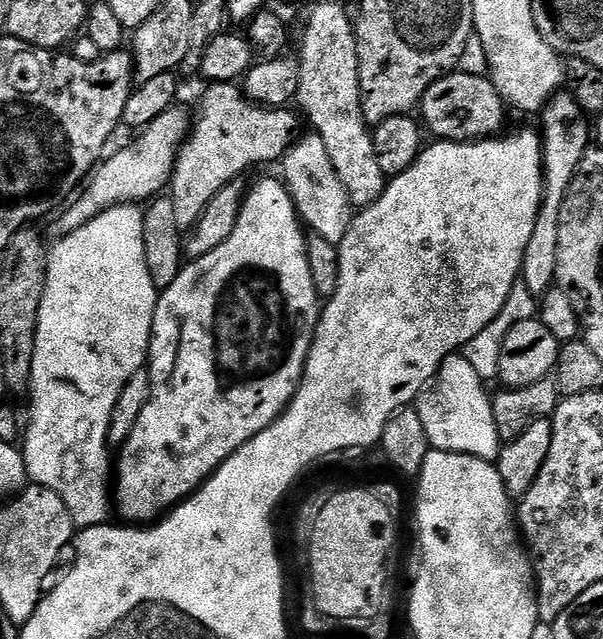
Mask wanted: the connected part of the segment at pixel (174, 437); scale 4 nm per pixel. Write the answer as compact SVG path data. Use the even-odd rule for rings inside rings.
M278 178L263 179L242 200L239 216L235 219L235 227L209 253L199 259L190 260L182 268L171 285L161 291L155 304L155 316L151 322L151 338L149 340L149 370L151 372L151 395L147 398L145 409L141 409L141 417L132 429L127 442L122 444L117 459L119 480L113 483L113 499L117 511L124 515L124 520L135 525L143 525L148 521L158 520L173 507L178 507L188 495L198 491L205 480L210 477L221 464L230 457L241 445L245 445L257 433L264 431L270 423L274 423L290 403L299 381L303 377L303 366L307 363L307 354L311 351L311 340L315 338L315 329L321 314L317 302L315 286L311 280L311 270L307 260L308 240L303 239L304 228L297 218L295 205L291 195Z

